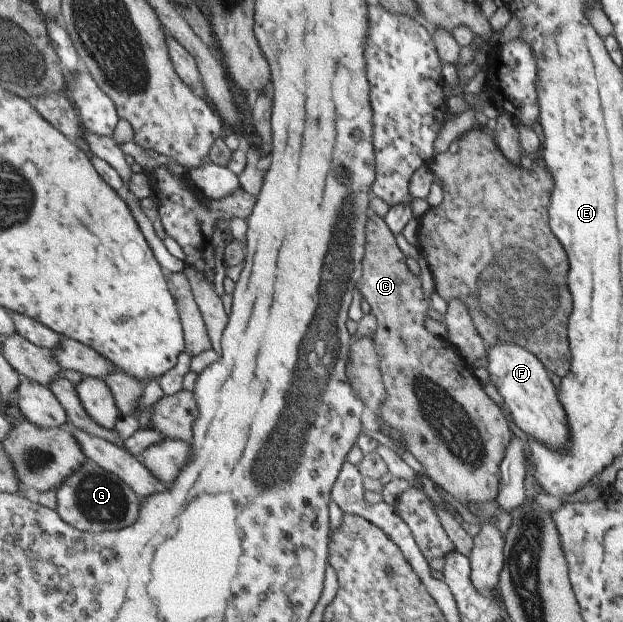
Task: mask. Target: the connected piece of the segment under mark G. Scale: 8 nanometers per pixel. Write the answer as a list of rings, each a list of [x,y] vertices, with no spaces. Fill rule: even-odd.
[[[91,460],[85,461],[79,469],[63,479],[55,489],[55,501],[57,507],[54,510],[61,521],[79,531],[93,533],[127,527],[133,523],[141,505],[141,499],[126,483],[123,483],[117,475],[101,469]]]

